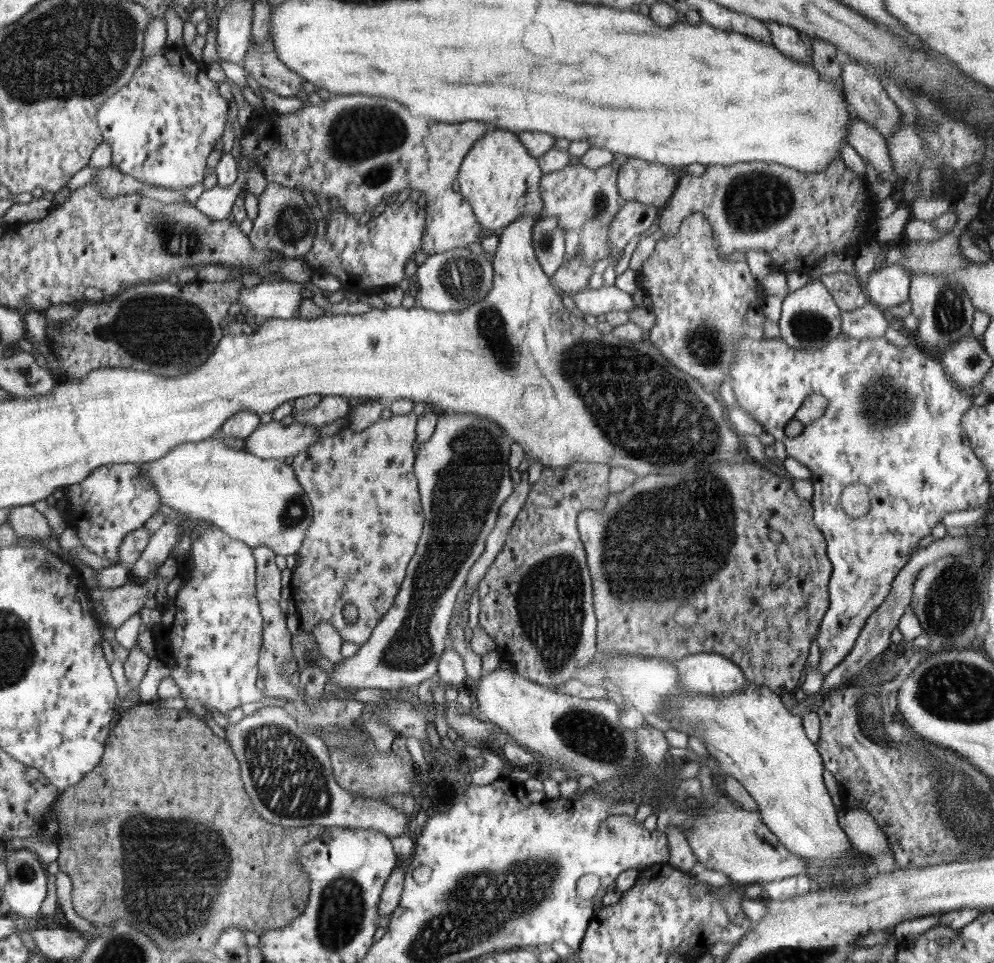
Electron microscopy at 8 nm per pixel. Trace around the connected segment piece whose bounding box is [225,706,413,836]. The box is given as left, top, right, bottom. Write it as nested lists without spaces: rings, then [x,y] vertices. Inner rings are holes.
[[[259,708],[241,722],[227,724],[225,736],[243,766],[243,788],[263,820],[283,828],[371,828],[385,836],[401,836],[407,832],[411,814],[339,788],[325,742],[303,730],[289,708]]]

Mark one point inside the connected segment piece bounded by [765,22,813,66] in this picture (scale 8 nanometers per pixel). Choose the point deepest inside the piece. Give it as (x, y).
(787, 40)

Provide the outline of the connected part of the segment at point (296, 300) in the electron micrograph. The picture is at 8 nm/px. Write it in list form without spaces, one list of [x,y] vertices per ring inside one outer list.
[[[261,282],[253,288],[241,288],[237,302],[239,306],[251,310],[259,322],[267,318],[291,320],[303,304],[301,300],[303,286],[305,284],[295,284],[295,282],[281,282],[281,284]]]

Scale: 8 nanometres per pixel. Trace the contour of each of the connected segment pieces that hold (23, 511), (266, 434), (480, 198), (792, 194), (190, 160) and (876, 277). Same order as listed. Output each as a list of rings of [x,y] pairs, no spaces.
[[[19,506],[7,516],[7,524],[13,528],[15,536],[25,540],[41,540],[47,542],[51,538],[51,530],[47,518],[33,510],[33,506]]]
[[[279,422],[259,424],[251,436],[247,436],[245,452],[251,452],[263,460],[285,460],[289,456],[297,456],[305,452],[309,446],[317,444],[319,428],[303,426],[293,422],[291,426],[281,426]]]
[[[489,128],[473,144],[467,160],[463,160],[463,168],[459,168],[459,194],[463,194],[463,198],[471,204],[477,224],[483,230],[497,232],[521,216],[535,216],[537,220],[541,218],[541,174],[543,172],[539,170],[537,160],[525,150],[517,134]]]
[[[841,158],[831,160],[831,164],[813,174],[801,174],[793,168],[783,168],[779,164],[731,164],[731,166],[707,166],[701,176],[683,176],[677,182],[675,192],[667,200],[665,208],[659,210],[657,238],[669,238],[679,232],[679,224],[691,214],[703,214],[713,230],[715,246],[719,246],[721,258],[739,258],[749,250],[767,252],[773,260],[771,268],[779,272],[809,272],[823,260],[825,254],[853,254],[851,244],[857,242],[859,230],[857,220],[861,220],[865,206],[877,204],[867,186],[861,182],[859,174],[845,168]]]
[[[163,48],[143,60],[131,82],[103,102],[97,122],[103,132],[103,142],[111,148],[111,164],[117,166],[121,174],[153,188],[185,192],[193,182],[205,176],[205,158],[221,138],[225,112],[227,102],[217,94],[217,84],[207,78],[205,62],[195,62],[185,48],[177,52],[167,52],[167,48]]]
[[[885,264],[879,270],[869,272],[867,276],[867,300],[873,306],[879,306],[883,310],[895,308],[903,302],[909,302],[909,284],[911,284],[911,274],[905,272],[901,266],[891,266]]]

